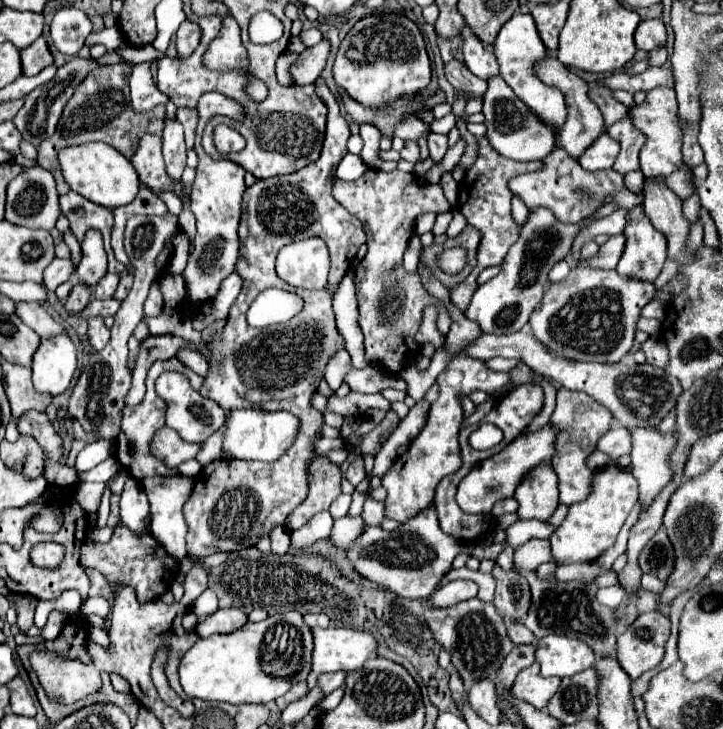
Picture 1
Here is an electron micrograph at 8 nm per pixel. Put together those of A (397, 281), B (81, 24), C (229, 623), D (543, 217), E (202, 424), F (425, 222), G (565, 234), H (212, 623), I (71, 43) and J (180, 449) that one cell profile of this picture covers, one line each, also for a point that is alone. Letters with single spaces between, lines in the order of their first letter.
A
B I
C H
D G
E
F
J

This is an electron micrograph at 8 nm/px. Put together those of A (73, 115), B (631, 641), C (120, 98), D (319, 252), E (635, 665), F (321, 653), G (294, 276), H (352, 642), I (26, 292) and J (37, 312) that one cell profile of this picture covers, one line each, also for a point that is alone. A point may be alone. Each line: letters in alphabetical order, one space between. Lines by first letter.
A C
B E
D G
F H
I
J

